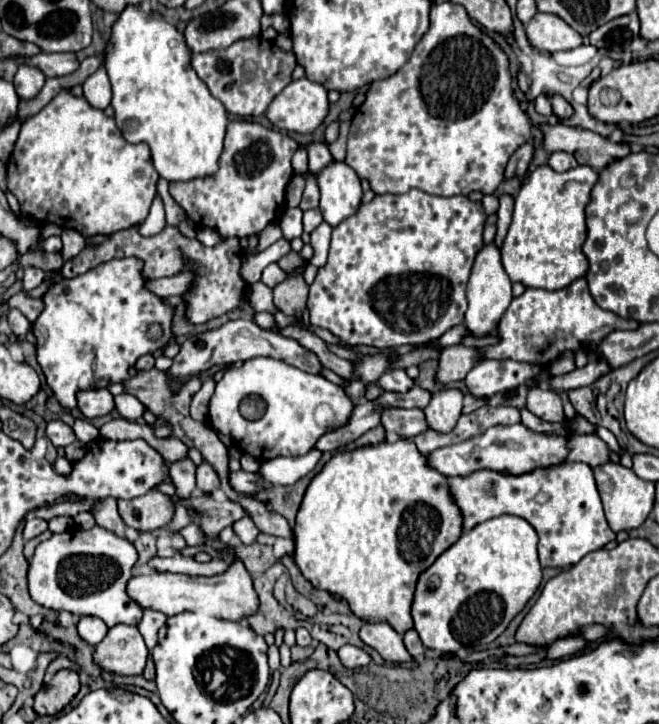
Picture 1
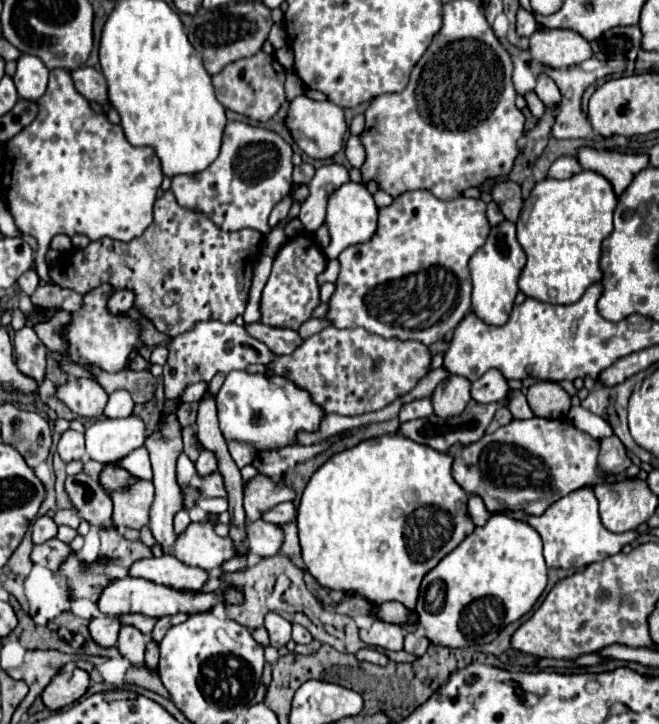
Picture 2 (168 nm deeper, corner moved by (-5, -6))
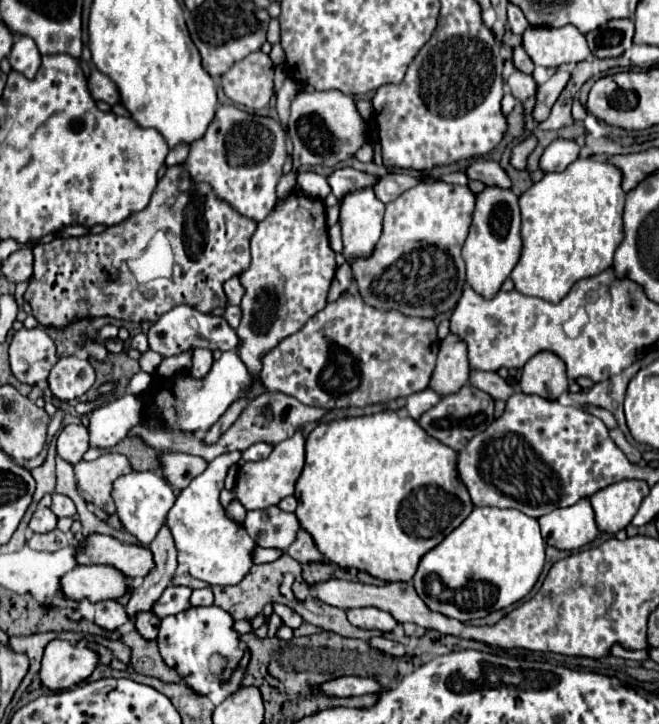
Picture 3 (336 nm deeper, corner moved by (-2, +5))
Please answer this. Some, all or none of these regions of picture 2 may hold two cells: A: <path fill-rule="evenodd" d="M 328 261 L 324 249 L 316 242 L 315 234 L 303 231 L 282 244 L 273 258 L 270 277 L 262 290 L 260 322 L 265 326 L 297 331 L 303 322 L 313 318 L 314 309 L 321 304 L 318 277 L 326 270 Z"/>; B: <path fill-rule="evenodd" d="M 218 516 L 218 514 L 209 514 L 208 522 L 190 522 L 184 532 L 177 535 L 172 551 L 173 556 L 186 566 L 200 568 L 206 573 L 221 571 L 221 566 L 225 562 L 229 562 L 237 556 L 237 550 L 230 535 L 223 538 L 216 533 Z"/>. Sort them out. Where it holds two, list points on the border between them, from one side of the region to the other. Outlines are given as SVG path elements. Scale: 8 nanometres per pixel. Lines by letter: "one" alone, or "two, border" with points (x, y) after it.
A: one
B: one

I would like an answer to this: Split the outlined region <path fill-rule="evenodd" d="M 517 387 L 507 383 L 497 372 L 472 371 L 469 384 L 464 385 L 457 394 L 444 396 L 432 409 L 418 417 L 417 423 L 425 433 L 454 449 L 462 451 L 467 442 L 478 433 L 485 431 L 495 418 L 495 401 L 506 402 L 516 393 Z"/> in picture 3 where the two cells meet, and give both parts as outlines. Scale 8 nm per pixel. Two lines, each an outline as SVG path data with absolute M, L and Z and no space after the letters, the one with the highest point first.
M472 371L470 383L477 386L477 389L489 394L492 399L506 402L509 397L516 393L517 387L507 383L497 372Z
M472 383L464 385L457 394L444 396L434 405L432 409L426 410L418 417L417 423L425 433L454 449L456 452L462 451L467 442L478 433L485 431L488 424L495 418L495 400L489 394L477 389Z

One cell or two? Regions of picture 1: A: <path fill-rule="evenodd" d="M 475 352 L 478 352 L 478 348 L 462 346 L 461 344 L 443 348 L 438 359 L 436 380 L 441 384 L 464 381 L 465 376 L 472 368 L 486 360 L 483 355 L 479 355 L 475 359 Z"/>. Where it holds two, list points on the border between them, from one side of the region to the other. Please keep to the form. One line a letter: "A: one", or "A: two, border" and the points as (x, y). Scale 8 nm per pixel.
A: one

